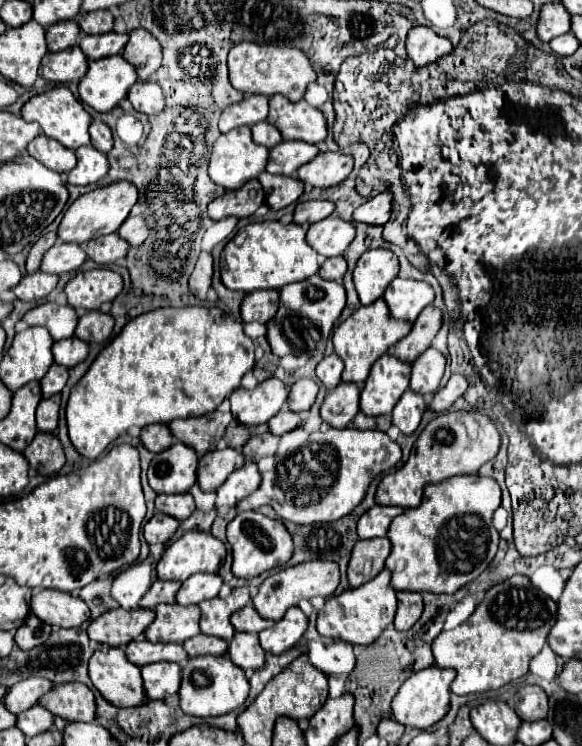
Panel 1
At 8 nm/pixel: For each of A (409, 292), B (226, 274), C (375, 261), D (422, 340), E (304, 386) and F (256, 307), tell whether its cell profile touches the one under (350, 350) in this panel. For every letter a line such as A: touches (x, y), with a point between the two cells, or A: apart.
A: touches (391, 314)
B: apart
C: touches (372, 303)
D: touches (401, 338)
E: apart
F: apart

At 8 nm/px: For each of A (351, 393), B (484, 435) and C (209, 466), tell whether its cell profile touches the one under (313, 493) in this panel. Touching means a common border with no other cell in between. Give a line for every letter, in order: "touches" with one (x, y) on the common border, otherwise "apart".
A: touches (340, 428)
B: touches (391, 469)
C: apart

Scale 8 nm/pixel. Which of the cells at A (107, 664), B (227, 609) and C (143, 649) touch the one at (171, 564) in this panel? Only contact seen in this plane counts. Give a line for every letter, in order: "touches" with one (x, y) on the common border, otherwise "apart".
A: apart
B: apart
C: apart

